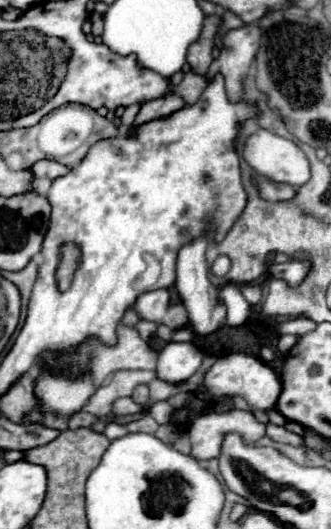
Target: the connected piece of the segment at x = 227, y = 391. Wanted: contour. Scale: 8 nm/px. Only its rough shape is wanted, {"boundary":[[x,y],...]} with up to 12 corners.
{"boundary":[[246,353],[218,357],[202,379],[212,395],[240,395],[266,411],[282,385]]}

